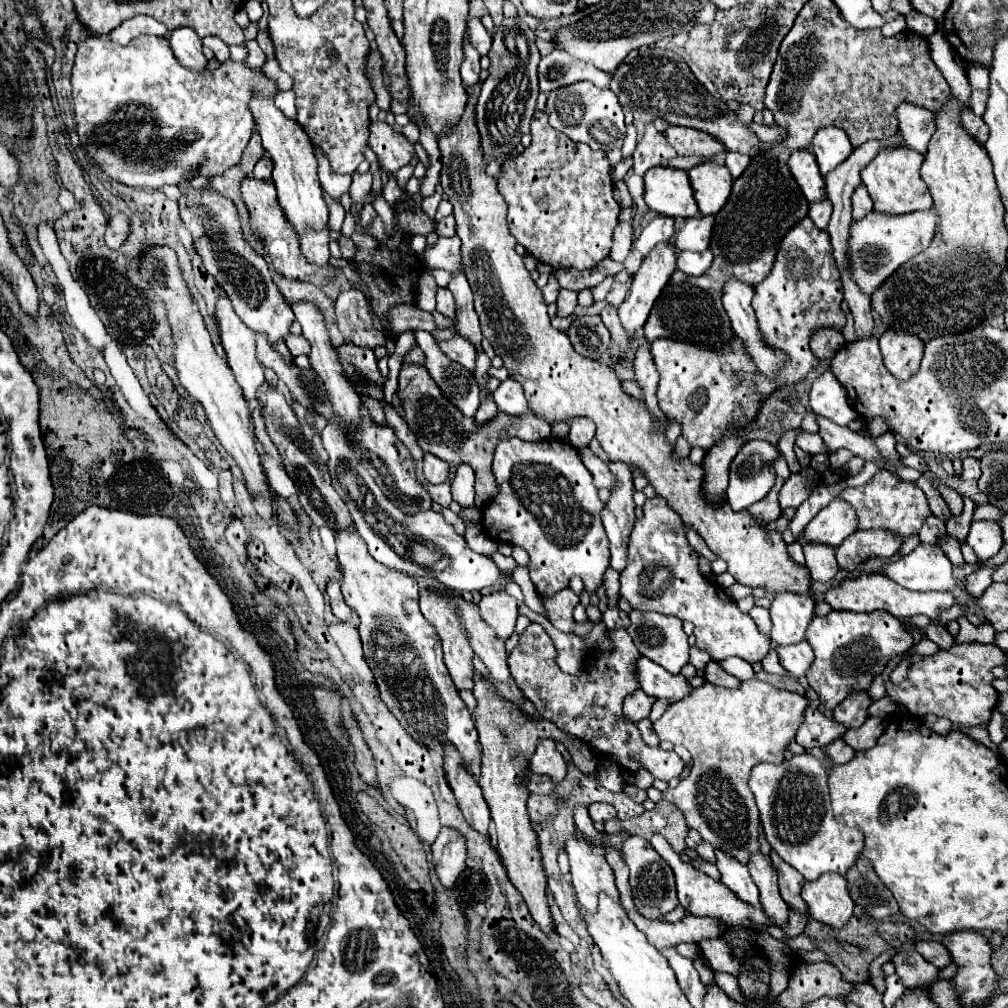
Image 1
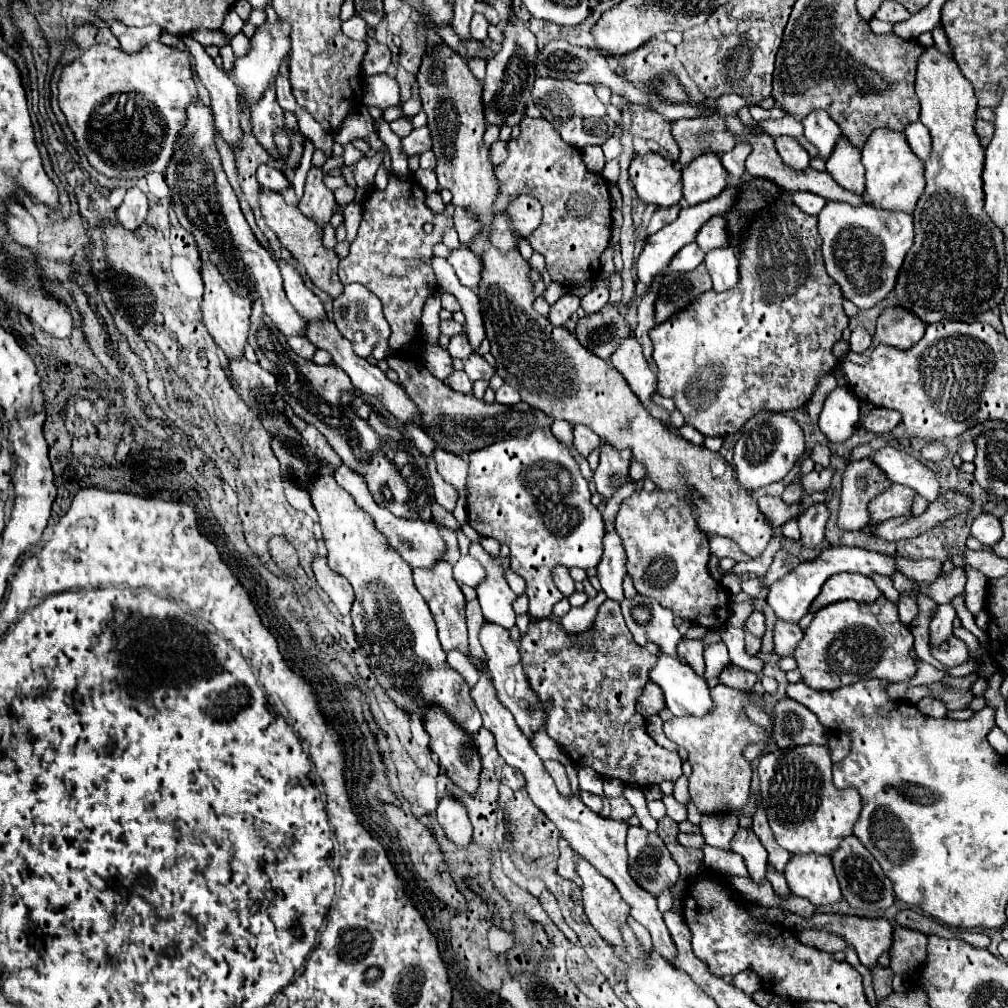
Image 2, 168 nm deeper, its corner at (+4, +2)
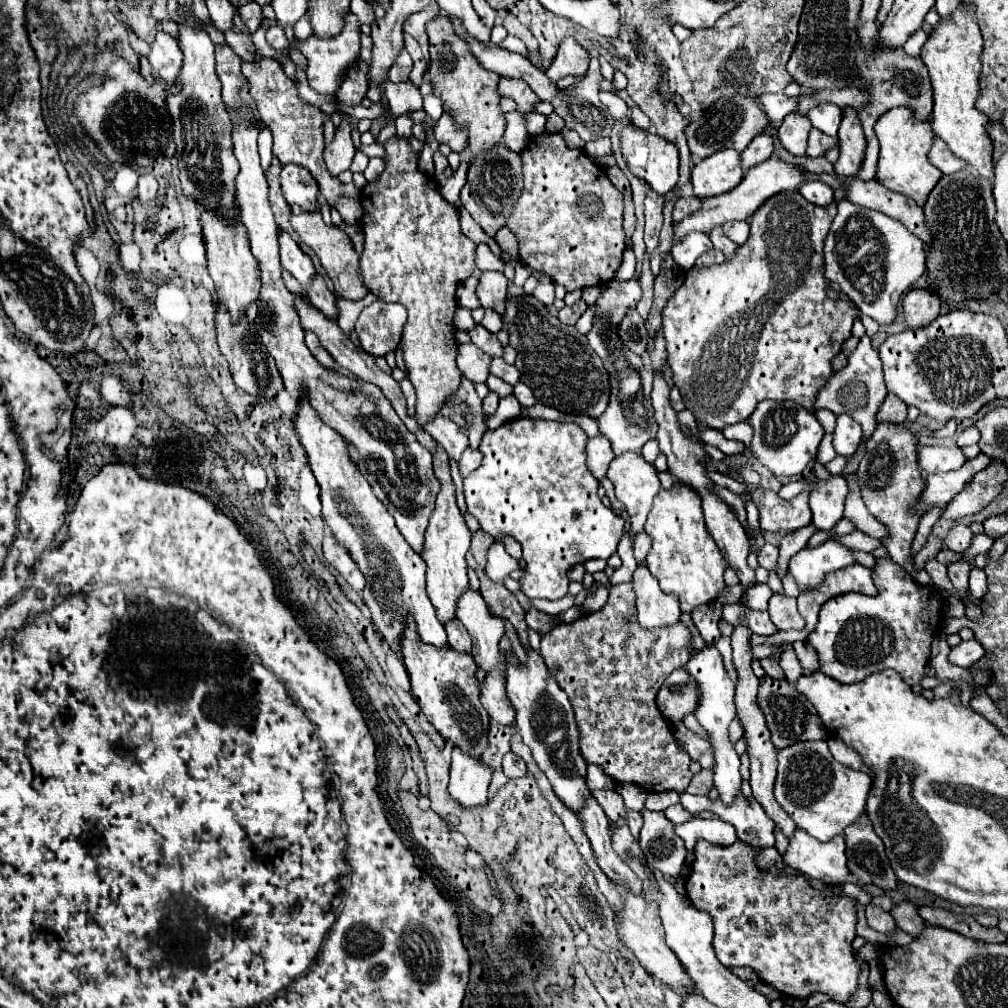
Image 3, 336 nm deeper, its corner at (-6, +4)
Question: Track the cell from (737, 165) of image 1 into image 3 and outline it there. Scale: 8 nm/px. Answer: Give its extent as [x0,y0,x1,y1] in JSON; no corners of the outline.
[740,134,772,170]

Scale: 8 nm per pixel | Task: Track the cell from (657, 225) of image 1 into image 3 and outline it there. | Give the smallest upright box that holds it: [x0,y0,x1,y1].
[672,196,702,224]

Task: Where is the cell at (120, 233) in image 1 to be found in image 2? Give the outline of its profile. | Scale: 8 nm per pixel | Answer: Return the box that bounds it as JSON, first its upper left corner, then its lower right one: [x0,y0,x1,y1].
[118,188,148,230]

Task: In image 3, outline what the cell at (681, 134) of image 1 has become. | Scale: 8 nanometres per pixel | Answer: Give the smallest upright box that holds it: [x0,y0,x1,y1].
[686,96,768,158]

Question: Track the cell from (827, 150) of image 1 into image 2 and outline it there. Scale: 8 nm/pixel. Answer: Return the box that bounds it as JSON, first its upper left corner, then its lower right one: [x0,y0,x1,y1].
[804,110,840,158]

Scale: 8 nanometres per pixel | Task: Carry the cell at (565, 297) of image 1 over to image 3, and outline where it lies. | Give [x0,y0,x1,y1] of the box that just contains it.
[558,300,588,326]

